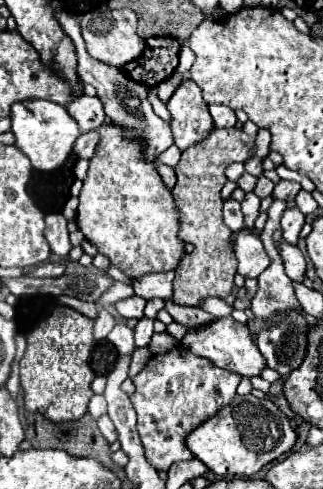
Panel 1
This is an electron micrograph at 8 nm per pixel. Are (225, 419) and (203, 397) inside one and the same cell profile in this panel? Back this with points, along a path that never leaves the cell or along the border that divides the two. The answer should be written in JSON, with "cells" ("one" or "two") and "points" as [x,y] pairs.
{"cells":"two","points":[[196,458],[187,447],[185,439],[201,423],[205,423],[207,419],[214,417],[221,409],[231,406],[233,399],[238,394]]}

